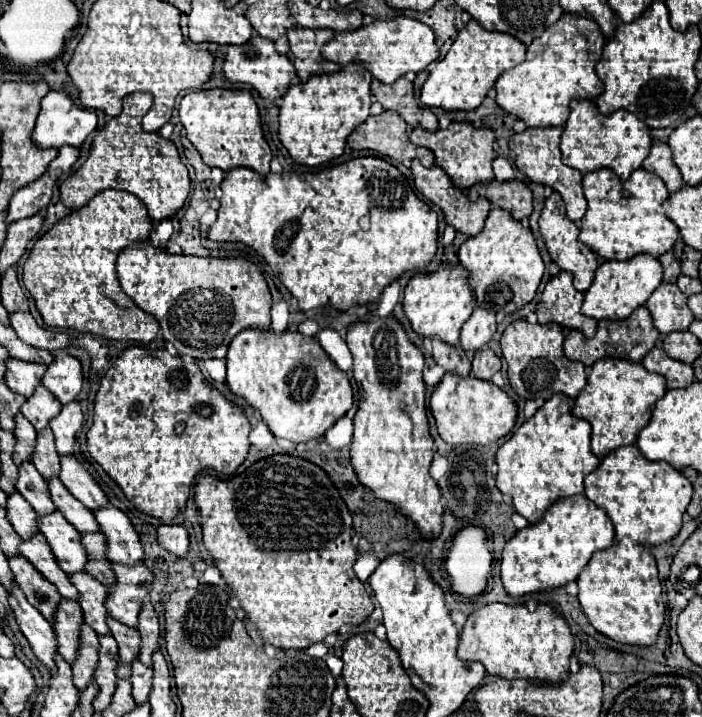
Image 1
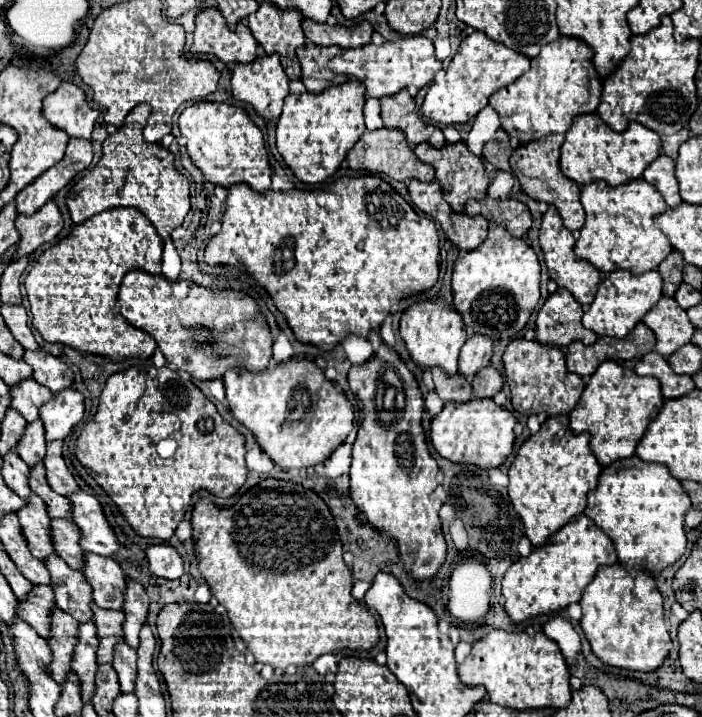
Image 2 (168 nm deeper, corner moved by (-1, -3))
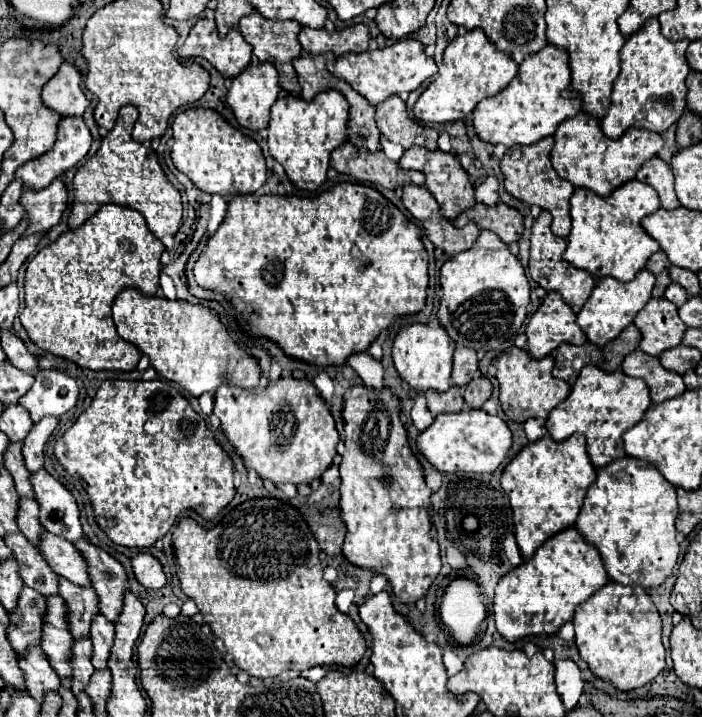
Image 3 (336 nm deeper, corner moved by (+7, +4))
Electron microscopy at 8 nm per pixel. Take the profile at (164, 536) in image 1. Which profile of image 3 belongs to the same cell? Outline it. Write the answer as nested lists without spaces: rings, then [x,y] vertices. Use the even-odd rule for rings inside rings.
[[[140,552],[136,558],[132,558],[132,568],[138,582],[148,588],[162,588],[166,584],[166,574],[160,560],[148,552]]]

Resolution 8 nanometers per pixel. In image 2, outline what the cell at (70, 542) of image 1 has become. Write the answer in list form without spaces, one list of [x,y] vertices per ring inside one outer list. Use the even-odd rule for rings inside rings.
[[[32,493],[26,499],[24,507],[16,511],[16,515],[20,519],[20,527],[26,537],[30,553],[36,559],[48,557],[52,553],[52,541],[50,541],[50,533],[48,533],[50,517],[48,517],[48,513],[44,513],[44,501],[40,501],[40,497],[36,497]]]

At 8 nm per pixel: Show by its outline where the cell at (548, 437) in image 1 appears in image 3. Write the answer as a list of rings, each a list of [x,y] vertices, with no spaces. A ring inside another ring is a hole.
[[[546,434],[524,446],[508,462],[500,482],[514,510],[514,534],[524,560],[528,560],[546,538],[576,524],[584,494],[594,480],[596,468],[590,464],[586,438],[582,434],[572,434],[564,442],[556,442]]]

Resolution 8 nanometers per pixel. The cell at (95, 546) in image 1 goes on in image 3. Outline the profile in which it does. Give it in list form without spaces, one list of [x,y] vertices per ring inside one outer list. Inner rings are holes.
[[[20,498],[20,510],[18,510],[18,524],[20,532],[32,542],[38,544],[40,536],[44,534],[44,526],[40,526],[40,506],[34,498]]]

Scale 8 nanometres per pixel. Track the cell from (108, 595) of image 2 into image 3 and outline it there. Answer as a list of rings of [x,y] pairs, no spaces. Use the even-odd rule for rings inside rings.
[[[44,532],[42,542],[38,544],[38,550],[54,568],[54,572],[58,572],[60,576],[64,576],[76,586],[92,588],[92,582],[88,578],[88,566],[84,566],[84,556],[80,554],[80,550],[76,550],[72,542],[56,534]]]

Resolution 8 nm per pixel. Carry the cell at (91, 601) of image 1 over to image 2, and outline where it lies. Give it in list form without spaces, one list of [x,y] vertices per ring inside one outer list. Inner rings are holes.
[[[60,557],[44,559],[50,573],[50,587],[54,591],[56,607],[70,613],[76,621],[92,621],[92,587],[84,581],[82,571],[70,569]]]

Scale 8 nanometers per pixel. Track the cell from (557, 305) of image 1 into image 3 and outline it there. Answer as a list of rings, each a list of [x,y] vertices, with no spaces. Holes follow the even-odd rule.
[[[548,292],[540,308],[530,316],[526,326],[528,352],[534,358],[552,354],[562,342],[584,344],[586,334],[576,324],[574,310],[562,300],[560,292]]]

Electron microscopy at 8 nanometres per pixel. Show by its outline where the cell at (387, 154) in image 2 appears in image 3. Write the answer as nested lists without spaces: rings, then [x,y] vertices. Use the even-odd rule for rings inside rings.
[[[344,142],[342,146],[338,146],[332,152],[332,160],[330,164],[342,172],[342,174],[350,174],[356,178],[356,182],[364,182],[364,184],[380,184],[384,188],[398,188],[404,184],[424,184],[424,174],[420,174],[418,170],[400,170],[400,164],[396,160],[390,160],[384,150],[376,150],[376,154],[372,154],[370,150],[356,150],[356,146],[352,146],[352,142]]]

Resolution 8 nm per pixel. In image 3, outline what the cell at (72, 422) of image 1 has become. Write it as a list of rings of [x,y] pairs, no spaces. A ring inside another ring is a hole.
[[[42,370],[36,374],[32,390],[20,398],[20,404],[30,412],[34,422],[40,422],[46,416],[62,416],[74,408],[76,400],[78,386],[70,376],[56,370]]]

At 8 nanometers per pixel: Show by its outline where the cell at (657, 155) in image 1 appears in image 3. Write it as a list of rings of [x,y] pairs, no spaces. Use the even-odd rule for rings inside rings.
[[[654,156],[648,162],[644,162],[644,166],[638,170],[636,178],[640,182],[650,184],[658,192],[662,208],[672,210],[672,208],[680,206],[680,202],[678,202],[678,198],[674,194],[674,176],[672,176],[672,170],[670,170],[670,166],[662,158]]]

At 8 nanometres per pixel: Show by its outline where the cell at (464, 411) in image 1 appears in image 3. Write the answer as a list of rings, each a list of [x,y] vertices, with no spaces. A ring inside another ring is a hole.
[[[462,410],[462,414],[438,414],[436,420],[418,434],[416,446],[426,456],[426,460],[440,472],[494,472],[506,458],[512,444],[512,432],[500,416],[490,416],[484,410]]]

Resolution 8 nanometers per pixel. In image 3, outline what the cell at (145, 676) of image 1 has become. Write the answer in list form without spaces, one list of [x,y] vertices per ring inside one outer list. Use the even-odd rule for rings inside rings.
[[[98,614],[92,620],[92,644],[94,644],[94,654],[92,654],[92,664],[96,670],[104,670],[108,666],[108,654],[112,650],[112,638],[114,638],[114,624]]]

